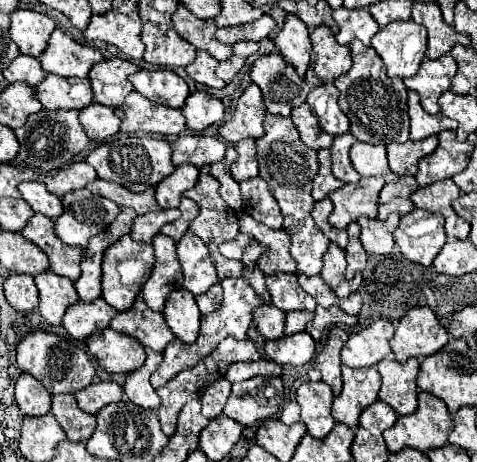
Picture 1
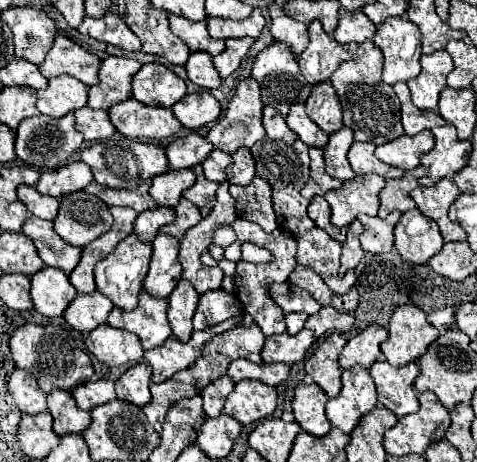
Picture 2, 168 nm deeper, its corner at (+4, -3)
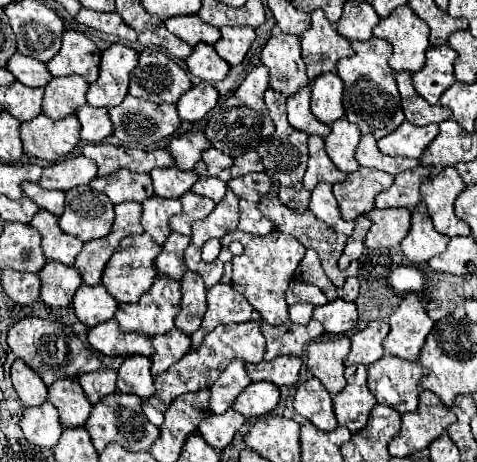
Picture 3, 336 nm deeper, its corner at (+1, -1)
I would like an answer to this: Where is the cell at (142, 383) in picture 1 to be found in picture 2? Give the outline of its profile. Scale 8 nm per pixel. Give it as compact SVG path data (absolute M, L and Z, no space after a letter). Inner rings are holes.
M139 362L133 368L125 370L117 380L117 398L143 408L151 400L149 384L151 384L151 366Z

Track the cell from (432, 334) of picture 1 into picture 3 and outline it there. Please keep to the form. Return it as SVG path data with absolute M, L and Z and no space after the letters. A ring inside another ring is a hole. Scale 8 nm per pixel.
M406 294L390 316L390 332L384 338L384 350L404 360L418 360L420 348L432 330L434 320L426 314L416 294Z

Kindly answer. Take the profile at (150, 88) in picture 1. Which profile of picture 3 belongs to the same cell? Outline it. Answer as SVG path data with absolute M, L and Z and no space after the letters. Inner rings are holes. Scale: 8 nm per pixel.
M144 50L138 66L130 74L128 94L156 104L176 104L190 86L188 74L168 54L160 50Z

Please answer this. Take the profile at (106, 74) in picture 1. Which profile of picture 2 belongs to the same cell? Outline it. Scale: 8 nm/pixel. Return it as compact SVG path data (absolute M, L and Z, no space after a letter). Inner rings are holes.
M107 56L101 60L99 84L89 88L87 106L93 110L109 110L111 106L129 100L131 80L141 64L129 56Z

